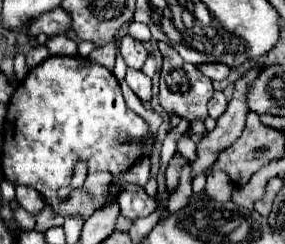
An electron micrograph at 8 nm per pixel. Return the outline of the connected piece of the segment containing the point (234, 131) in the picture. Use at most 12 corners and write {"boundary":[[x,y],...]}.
{"boundary":[[251,69],[235,83],[227,111],[197,143],[191,179],[215,163],[245,127],[243,87],[257,75]]}

